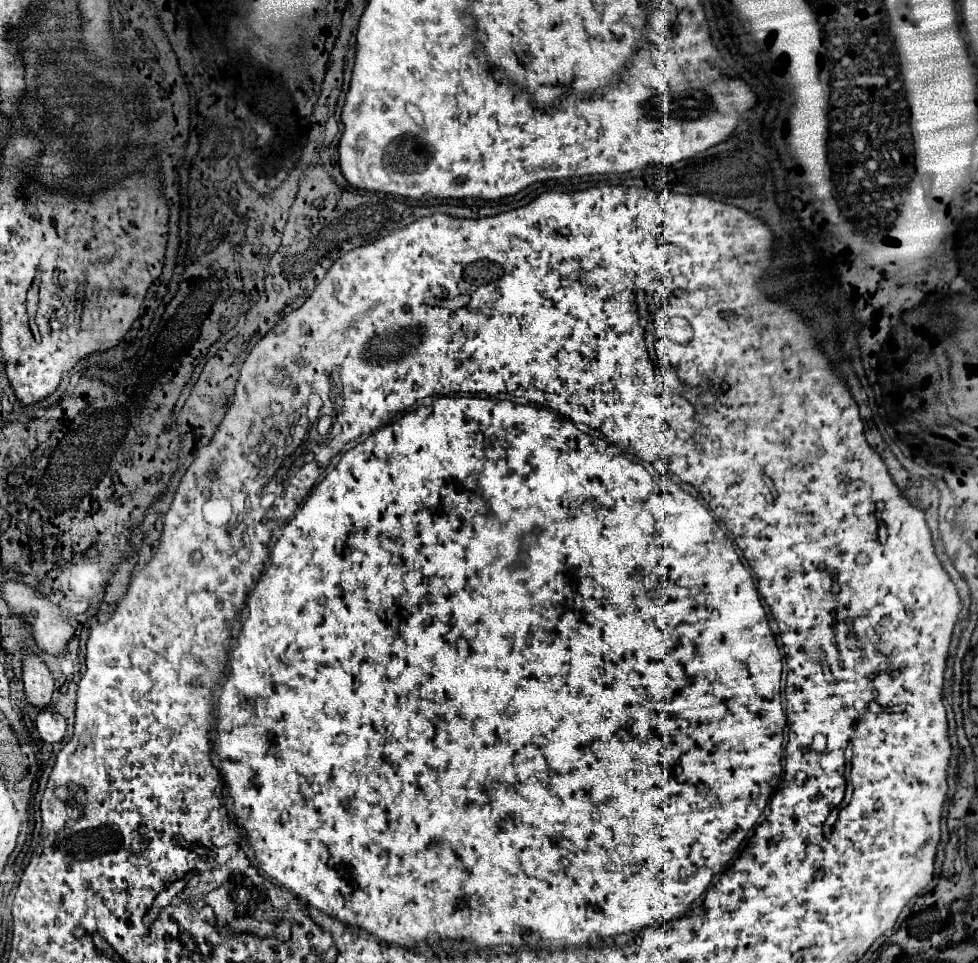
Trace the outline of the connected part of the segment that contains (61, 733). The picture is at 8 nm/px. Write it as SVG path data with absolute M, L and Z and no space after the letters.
M41 710L35 718L35 726L39 730L39 736L45 742L61 742L67 734L67 720L53 710Z

